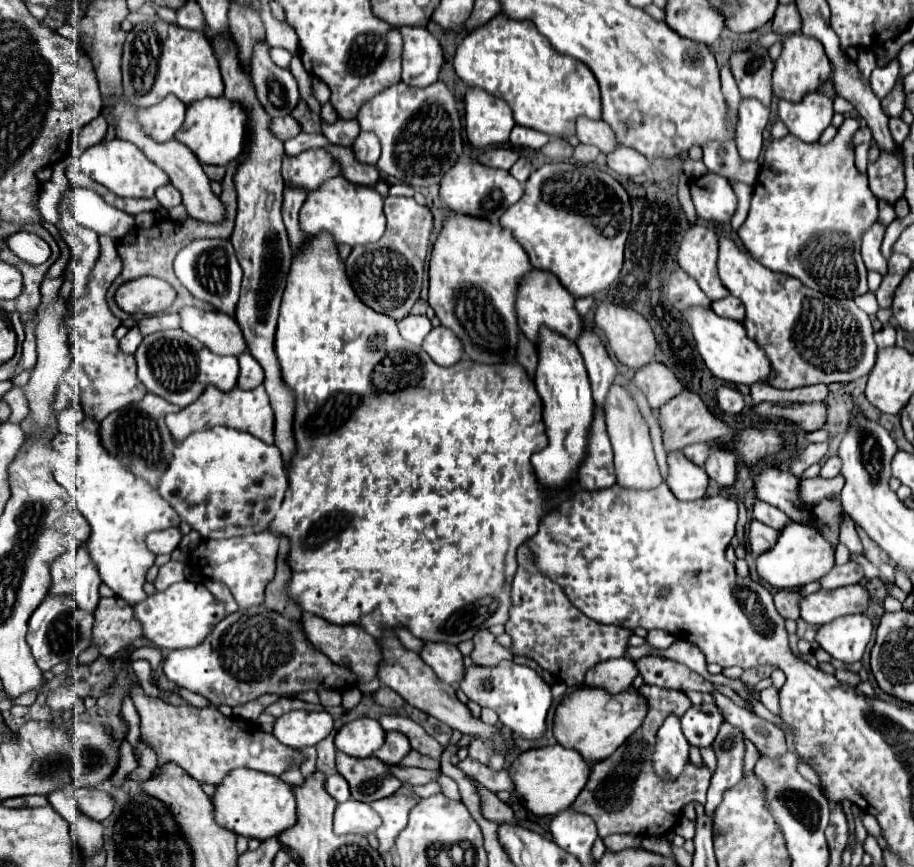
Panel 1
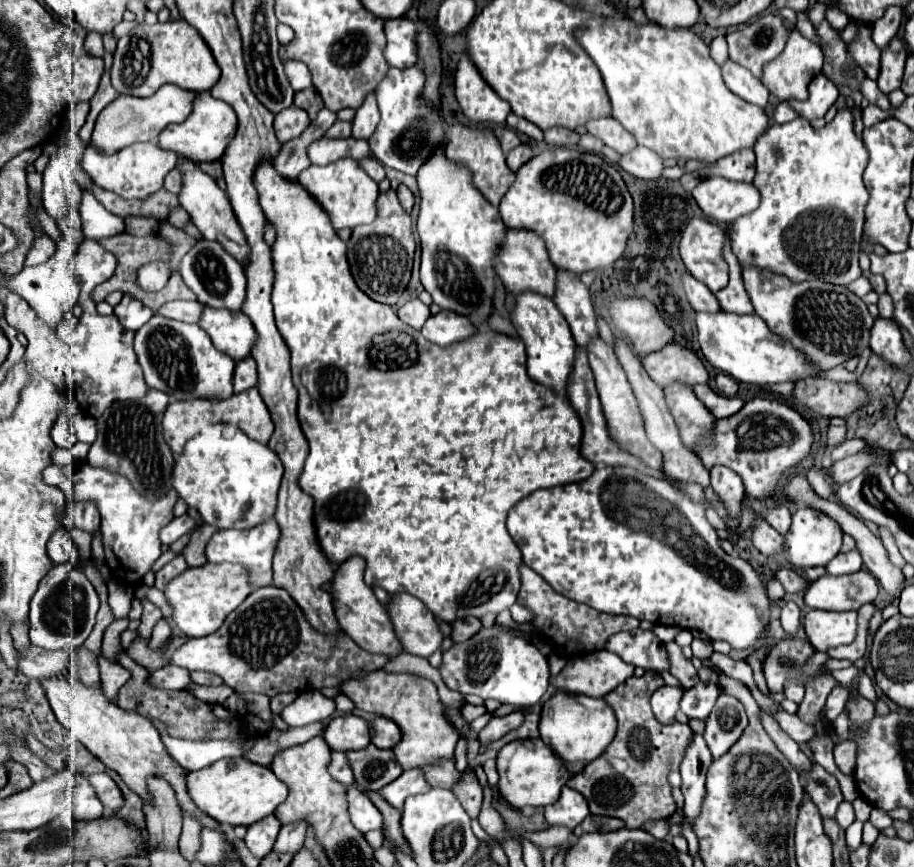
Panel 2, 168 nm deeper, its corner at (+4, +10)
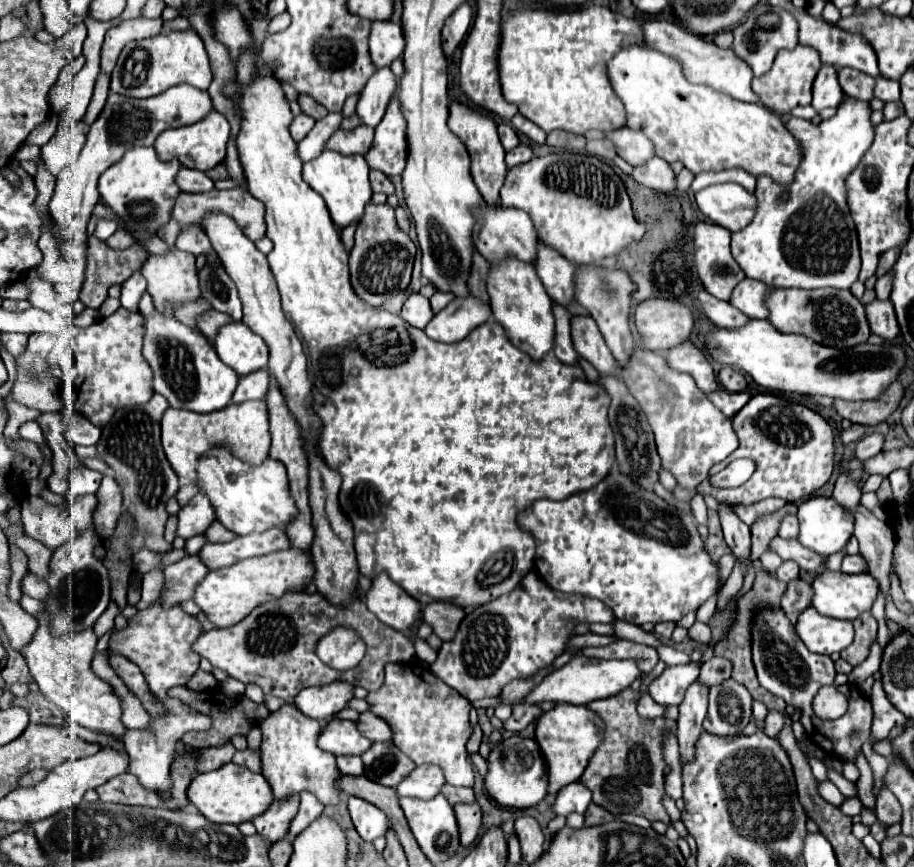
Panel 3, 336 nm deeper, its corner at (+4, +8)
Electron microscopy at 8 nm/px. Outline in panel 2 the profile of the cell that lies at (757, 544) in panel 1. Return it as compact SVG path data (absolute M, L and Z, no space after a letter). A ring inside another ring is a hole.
M758 520L754 524L754 534L752 534L752 542L754 546L764 554L764 556L776 556L782 552L782 542L784 542L784 536L778 534L766 520Z

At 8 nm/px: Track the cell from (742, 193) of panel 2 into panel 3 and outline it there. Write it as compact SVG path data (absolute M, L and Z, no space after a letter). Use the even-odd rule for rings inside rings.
M714 184L696 192L696 204L714 224L736 232L752 222L758 200L740 184Z

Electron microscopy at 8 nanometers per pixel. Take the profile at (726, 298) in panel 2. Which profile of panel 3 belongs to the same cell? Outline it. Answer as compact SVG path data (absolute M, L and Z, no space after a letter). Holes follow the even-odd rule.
M744 278L734 288L734 292L730 296L730 304L750 318L766 318L768 312L766 312L766 306L764 306L764 294L768 292L768 288L770 286L764 286L758 280Z

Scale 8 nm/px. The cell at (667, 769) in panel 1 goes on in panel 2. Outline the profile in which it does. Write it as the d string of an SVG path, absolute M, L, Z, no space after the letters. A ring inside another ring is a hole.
M662 686L656 690L656 694L652 696L652 710L660 722L674 722L674 714L680 710L682 694L684 688L680 686Z

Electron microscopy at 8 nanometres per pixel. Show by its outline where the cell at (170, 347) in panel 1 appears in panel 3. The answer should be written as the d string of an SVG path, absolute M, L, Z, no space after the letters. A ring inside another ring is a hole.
M148 292L140 300L140 314L144 316L142 356L152 368L154 392L162 394L172 408L184 408L200 414L228 406L238 384L238 374L218 358L210 340L198 330L160 314L150 302Z

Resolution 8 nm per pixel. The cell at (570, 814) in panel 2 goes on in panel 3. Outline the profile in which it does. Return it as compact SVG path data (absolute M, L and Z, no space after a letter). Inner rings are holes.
M574 782L570 786L564 786L558 794L556 794L556 800L552 804L552 810L556 816L568 816L572 812L580 812L584 814L586 808L590 806L592 802L592 794L590 790L584 788L584 784L580 782Z

